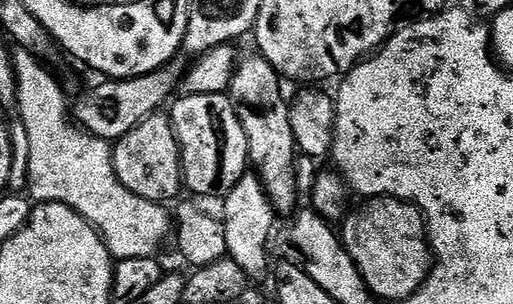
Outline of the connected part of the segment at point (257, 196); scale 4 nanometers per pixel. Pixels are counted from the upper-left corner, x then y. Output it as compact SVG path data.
M255 172L245 173L242 179L223 198L227 256L231 257L242 271L246 271L249 279L264 277L268 273L268 244L272 241L272 228L276 225L278 214L272 207L272 201L266 195L264 184Z

